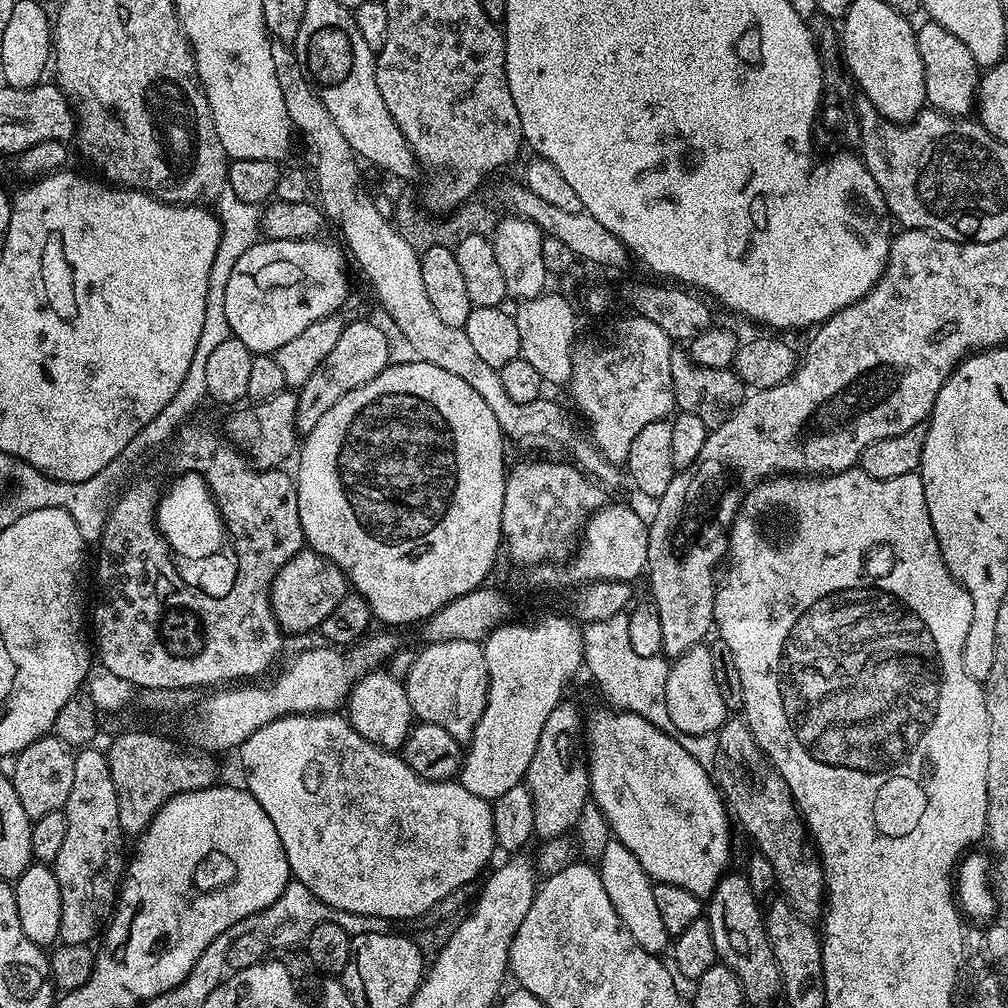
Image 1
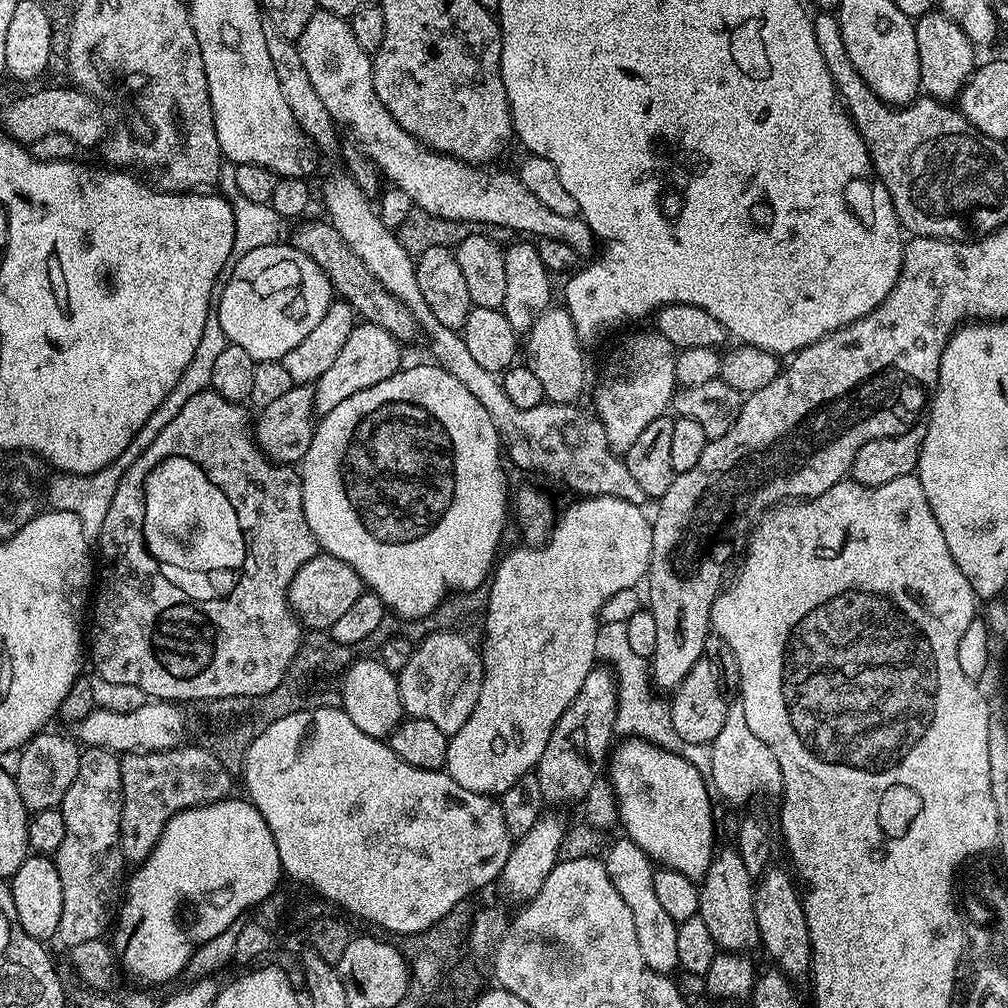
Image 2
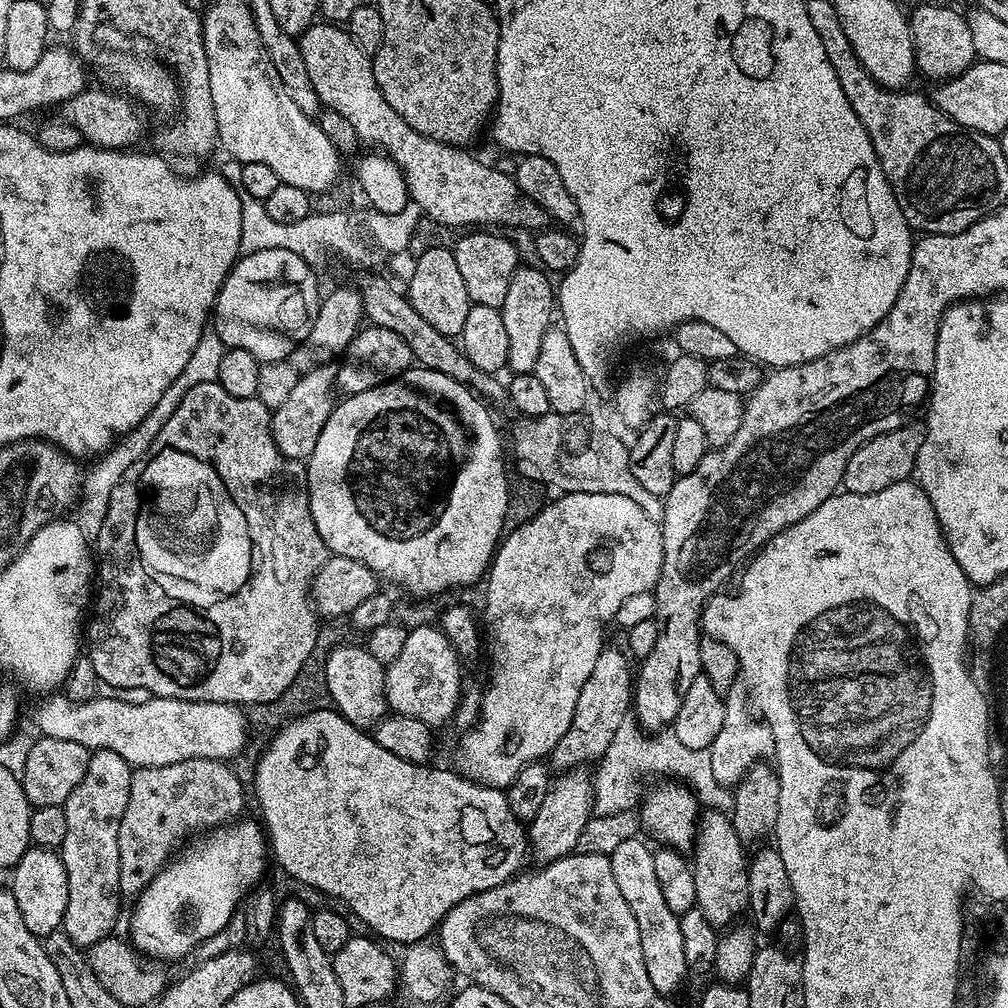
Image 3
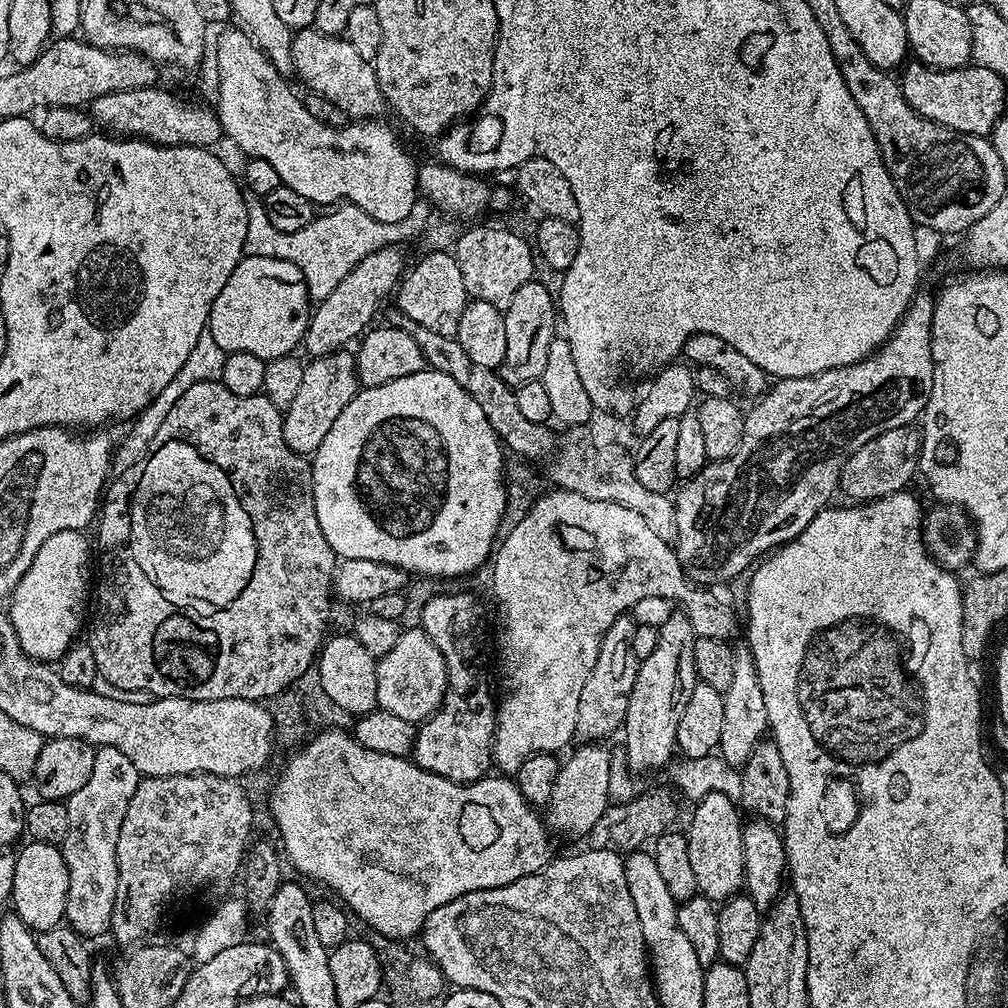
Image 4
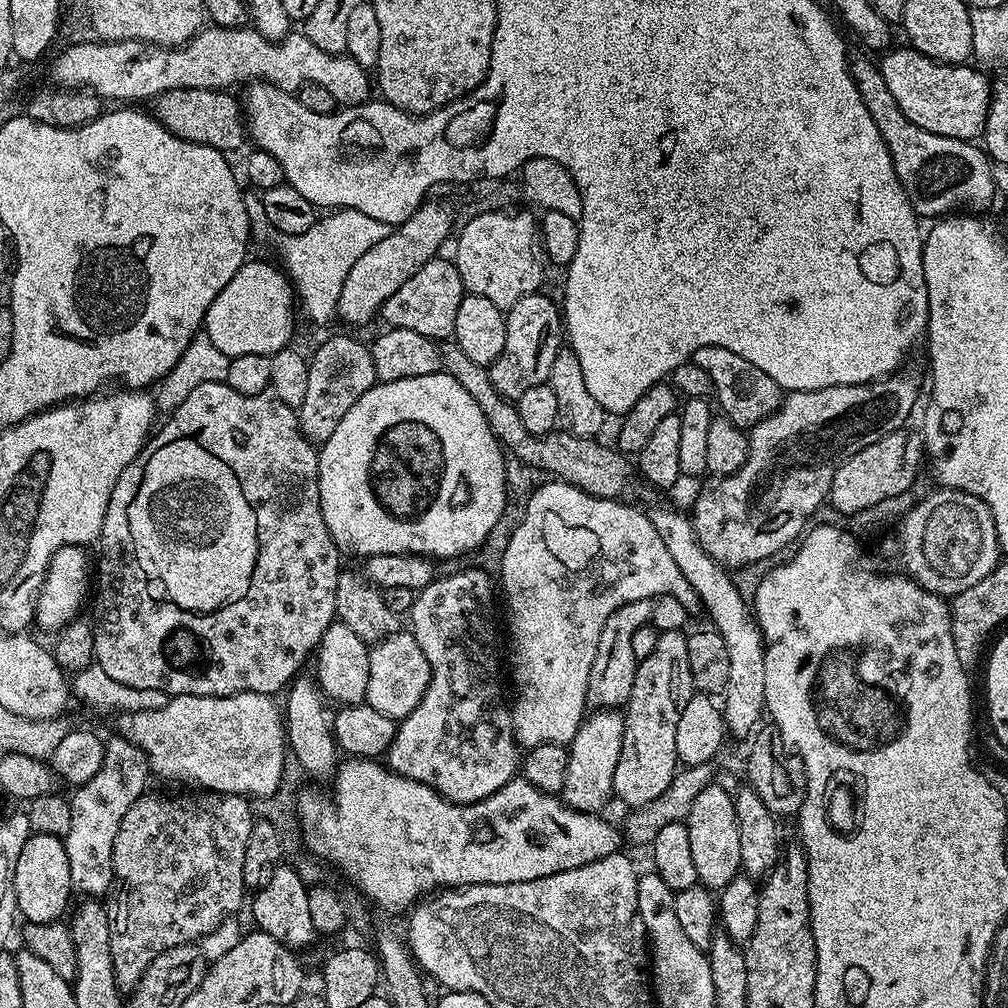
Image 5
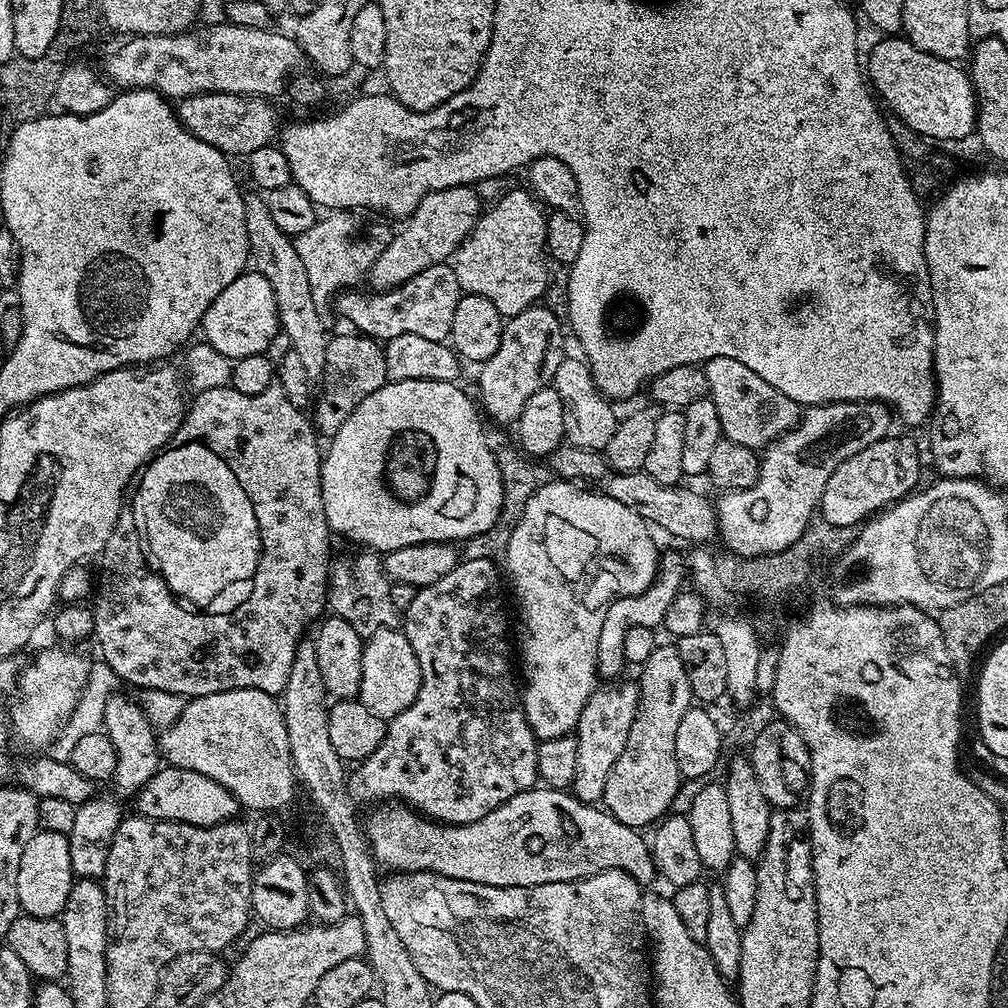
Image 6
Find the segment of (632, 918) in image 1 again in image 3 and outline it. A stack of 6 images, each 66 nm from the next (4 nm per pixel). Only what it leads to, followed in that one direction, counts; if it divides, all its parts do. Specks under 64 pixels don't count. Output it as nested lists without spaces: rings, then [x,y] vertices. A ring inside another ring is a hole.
[[[632,837],[619,843],[612,855],[608,856],[608,861],[610,870],[614,870],[614,879],[618,881],[618,890],[622,890],[622,898],[626,898],[626,906],[634,910],[638,935],[642,937],[642,958],[646,962],[646,974],[650,974],[654,990],[658,990],[661,996],[671,997],[672,992],[683,986],[684,976],[689,975],[685,951],[682,950],[680,917],[677,912],[670,910],[670,906],[666,906],[654,871],[654,851],[641,840]]]

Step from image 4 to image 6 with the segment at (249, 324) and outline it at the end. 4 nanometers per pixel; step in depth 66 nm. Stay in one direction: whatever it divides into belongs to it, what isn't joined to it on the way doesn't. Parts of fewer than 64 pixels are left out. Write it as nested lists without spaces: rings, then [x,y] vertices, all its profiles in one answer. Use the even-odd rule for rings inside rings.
[[[246,270],[234,278],[234,282],[230,282],[230,286],[226,286],[226,290],[222,290],[214,302],[210,302],[202,321],[203,339],[214,346],[218,354],[226,354],[233,362],[250,354],[267,353],[272,339],[280,331],[274,290],[263,274],[255,270]]]

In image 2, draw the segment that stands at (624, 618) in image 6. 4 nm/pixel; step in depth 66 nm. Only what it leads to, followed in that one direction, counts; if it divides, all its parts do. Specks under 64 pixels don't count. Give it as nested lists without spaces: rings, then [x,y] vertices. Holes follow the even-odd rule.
[[[592,668],[590,674],[586,674],[586,682],[582,682],[582,690],[578,690],[574,702],[570,702],[562,718],[558,718],[550,734],[550,742],[546,742],[546,750],[542,750],[542,758],[534,769],[538,786],[542,788],[542,794],[549,805],[560,806],[556,804],[583,801],[590,786],[601,775],[614,740],[618,702],[616,690],[616,673],[611,668]]]

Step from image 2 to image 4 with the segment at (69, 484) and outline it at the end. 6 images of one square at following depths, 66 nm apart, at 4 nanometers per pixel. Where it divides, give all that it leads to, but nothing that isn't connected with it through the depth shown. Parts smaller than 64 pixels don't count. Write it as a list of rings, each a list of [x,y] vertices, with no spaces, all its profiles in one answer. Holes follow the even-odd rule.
[[[205,330],[198,338],[198,342],[194,342],[194,350],[190,350],[186,363],[182,365],[182,370],[178,370],[178,374],[174,374],[173,380],[166,385],[166,390],[162,390],[162,394],[158,394],[158,398],[154,398],[154,402],[150,402],[150,406],[143,408],[140,415],[131,421],[132,429],[125,434],[124,441],[121,444],[119,441],[115,447],[112,458],[113,473],[119,474],[126,471],[130,466],[134,466],[134,462],[138,462],[138,458],[142,458],[142,454],[146,454],[150,442],[154,442],[154,434],[158,434],[162,422],[166,419],[166,414],[170,414],[170,410],[178,402],[178,398],[182,398],[182,394],[186,394],[186,390],[190,390],[190,386],[198,386],[198,382],[207,380],[219,380],[225,355],[222,346],[218,346],[218,342],[214,342],[214,334]]]

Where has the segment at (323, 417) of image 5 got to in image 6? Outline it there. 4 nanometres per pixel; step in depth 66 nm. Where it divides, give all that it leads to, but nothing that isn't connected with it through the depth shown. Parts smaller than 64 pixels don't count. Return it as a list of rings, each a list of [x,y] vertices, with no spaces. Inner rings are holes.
[[[333,335],[329,339],[324,376],[318,388],[318,395],[314,400],[314,408],[316,404],[315,427],[321,433],[324,431],[325,437],[328,438],[339,430],[342,422],[346,422],[346,418],[350,418],[350,414],[360,405],[362,398],[374,394],[374,390],[378,390],[384,384],[389,383],[383,347],[370,336],[351,335]]]

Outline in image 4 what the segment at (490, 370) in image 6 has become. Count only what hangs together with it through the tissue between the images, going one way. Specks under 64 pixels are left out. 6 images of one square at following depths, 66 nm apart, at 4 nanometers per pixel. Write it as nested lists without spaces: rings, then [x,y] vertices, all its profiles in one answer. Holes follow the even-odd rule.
[[[533,278],[526,286],[518,289],[510,306],[503,309],[506,322],[506,358],[502,358],[498,369],[500,377],[507,384],[519,386],[531,380],[541,379],[546,370],[546,358],[550,355],[550,342],[558,336],[558,304],[548,293],[544,284]]]

